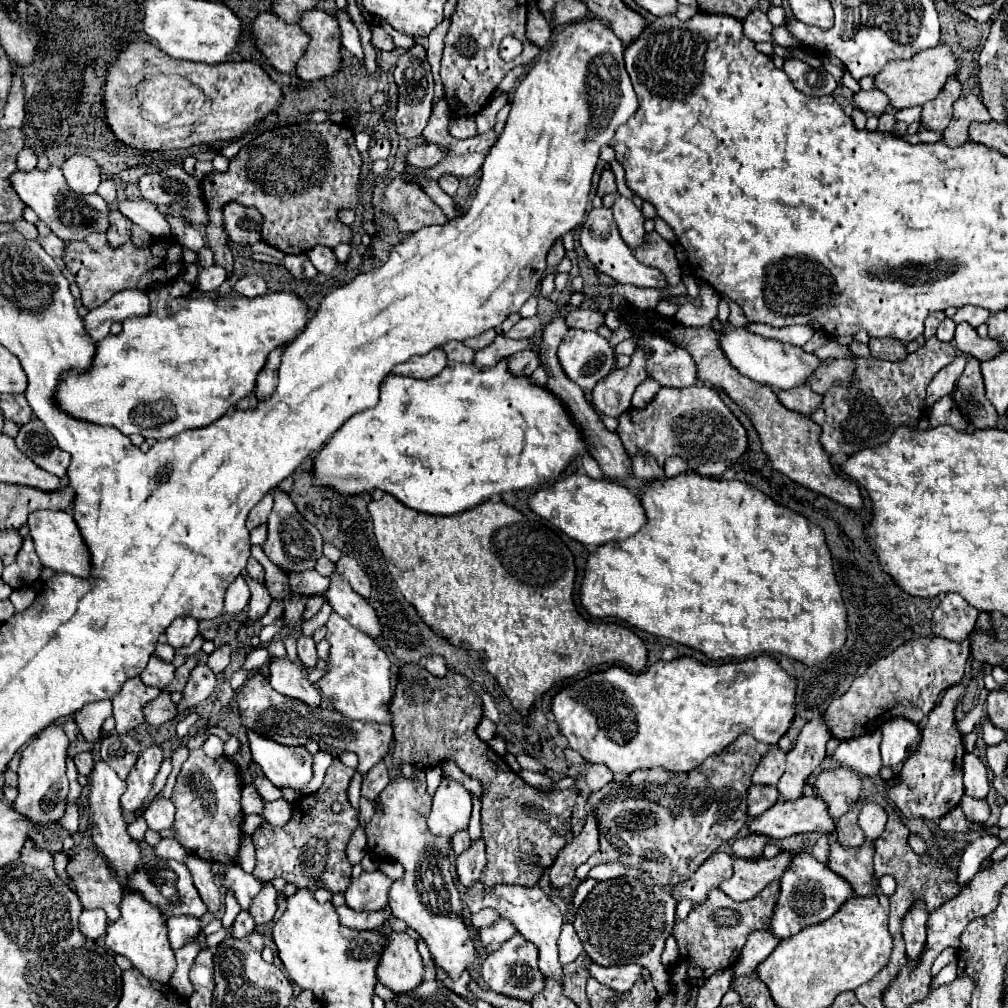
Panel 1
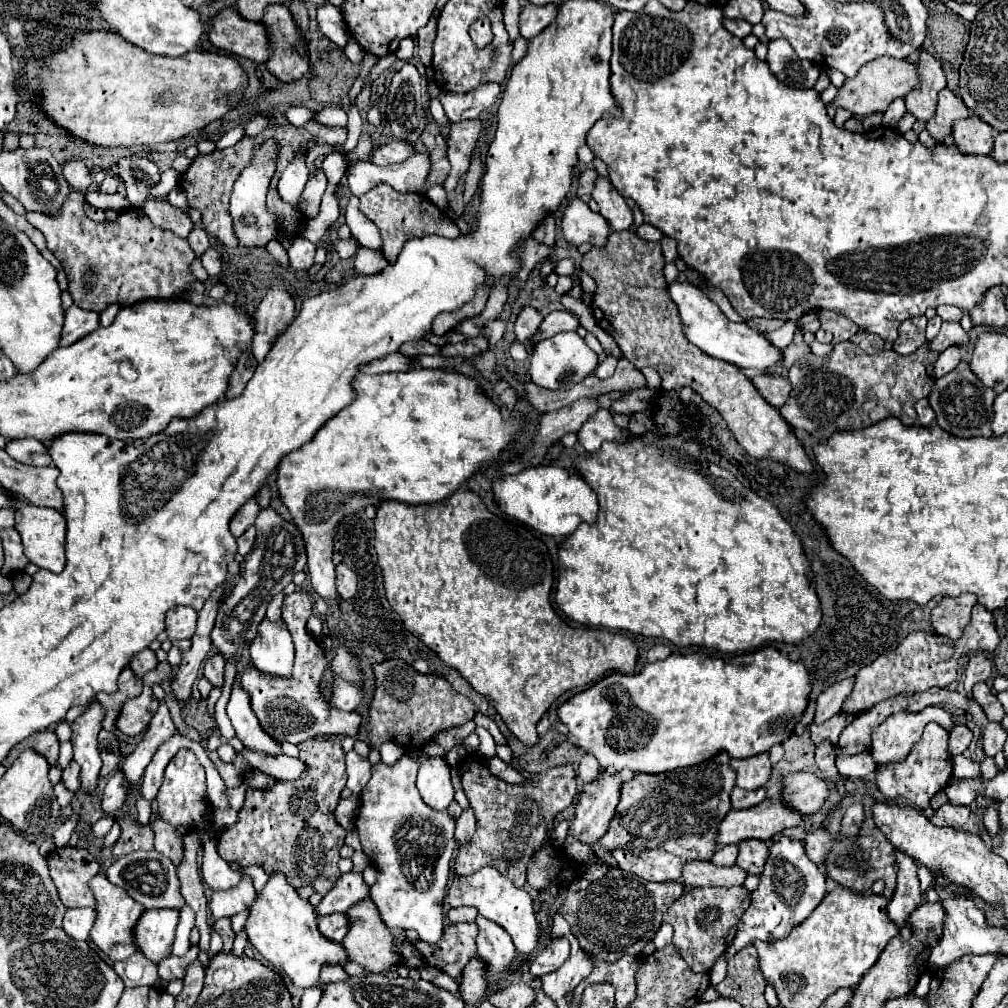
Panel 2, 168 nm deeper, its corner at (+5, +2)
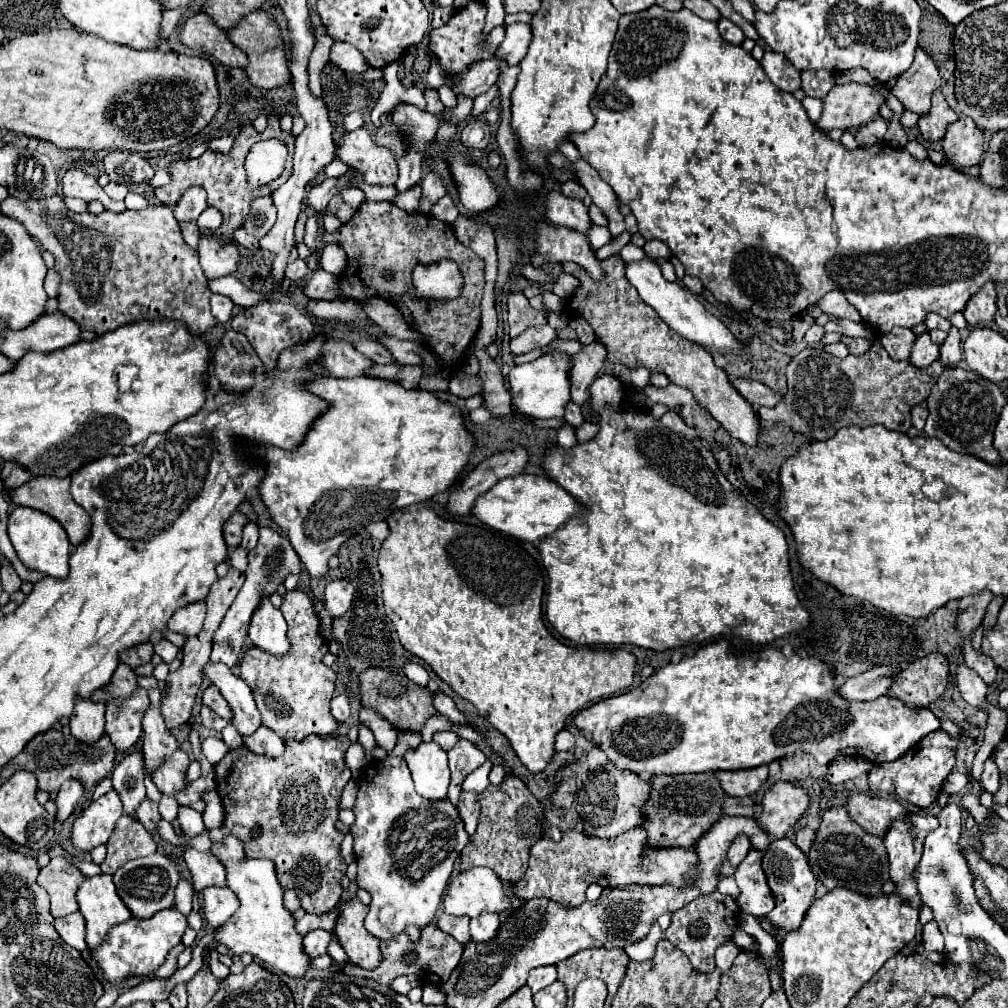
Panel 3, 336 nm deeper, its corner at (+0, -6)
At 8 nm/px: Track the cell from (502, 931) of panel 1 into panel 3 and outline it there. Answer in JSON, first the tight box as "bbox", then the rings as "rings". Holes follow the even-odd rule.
{"bbox":[342,922,464,986],"rings":[[[432,922],[428,928],[424,928],[424,930],[420,932],[420,940],[418,940],[418,942],[412,942],[406,932],[404,932],[404,934],[398,934],[396,938],[382,940],[382,942],[380,942],[382,962],[380,962],[380,966],[376,966],[374,970],[362,970],[360,966],[356,966],[356,964],[352,964],[352,962],[346,962],[344,968],[342,968],[342,972],[344,972],[344,974],[350,974],[350,976],[368,976],[368,978],[372,978],[372,980],[376,980],[376,982],[380,982],[380,984],[386,984],[386,986],[390,986],[390,982],[392,982],[394,978],[412,972],[412,974],[424,978],[426,982],[438,984],[438,980],[440,980],[440,982],[448,980],[448,976],[452,974],[452,970],[458,966],[460,956],[462,956],[462,950],[464,950],[464,948],[462,948],[452,936],[444,934],[444,932]]]}

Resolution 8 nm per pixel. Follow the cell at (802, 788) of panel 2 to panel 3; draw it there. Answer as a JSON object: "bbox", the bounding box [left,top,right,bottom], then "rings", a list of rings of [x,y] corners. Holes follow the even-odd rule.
{"bbox":[754,782,808,838],"rings":[[[776,782],[762,796],[762,814],[754,816],[760,828],[768,836],[784,838],[796,824],[796,820],[808,810],[808,794],[794,782]]]}

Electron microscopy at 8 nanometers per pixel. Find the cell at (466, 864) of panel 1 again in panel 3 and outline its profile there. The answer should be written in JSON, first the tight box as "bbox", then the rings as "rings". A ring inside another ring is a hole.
{"bbox":[458,790,480,836],"rings":[[[462,790],[460,792],[460,802],[458,802],[458,812],[466,824],[466,830],[468,834],[472,836],[476,832],[476,824],[478,824],[478,814],[480,814],[480,808],[478,808],[478,794],[474,792],[466,792]]]}

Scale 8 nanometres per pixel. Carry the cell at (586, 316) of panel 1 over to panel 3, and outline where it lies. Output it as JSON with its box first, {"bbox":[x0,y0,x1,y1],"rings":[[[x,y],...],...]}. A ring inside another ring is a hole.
{"bbox":[510,324,556,354],"rings":[[[548,324],[536,326],[536,328],[532,326],[532,328],[524,330],[520,336],[510,340],[510,350],[512,350],[512,354],[524,354],[524,352],[530,352],[534,348],[544,348],[554,338],[556,338],[556,330],[550,328]]]}

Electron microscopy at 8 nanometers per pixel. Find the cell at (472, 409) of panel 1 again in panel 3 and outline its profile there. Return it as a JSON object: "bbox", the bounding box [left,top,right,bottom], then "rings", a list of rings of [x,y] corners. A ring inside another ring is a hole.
{"bbox":[242,376,474,578],"rings":[[[318,376],[308,380],[304,390],[324,398],[328,402],[328,412],[316,418],[296,450],[260,446],[256,442],[244,442],[242,448],[250,460],[260,462],[266,470],[258,492],[270,518],[288,534],[292,548],[310,576],[324,578],[328,572],[328,558],[338,552],[350,532],[366,528],[370,520],[386,520],[394,510],[422,504],[434,494],[448,490],[468,464],[474,440],[464,428],[458,408],[438,400],[432,392],[406,390],[398,386],[398,382],[368,376]]]}

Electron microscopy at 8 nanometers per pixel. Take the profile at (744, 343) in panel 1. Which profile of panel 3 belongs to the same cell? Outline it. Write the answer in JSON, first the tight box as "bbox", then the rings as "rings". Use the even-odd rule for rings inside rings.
{"bbox":[624,258,744,354],"rings":[[[642,258],[638,262],[624,262],[624,270],[626,270],[628,282],[638,290],[640,298],[650,308],[654,308],[656,314],[680,336],[684,336],[700,346],[708,346],[708,350],[712,354],[728,354],[728,352],[740,354],[744,350],[744,346],[732,336],[732,332],[722,324],[722,320],[704,308],[704,304],[698,296],[688,292],[680,282],[668,282],[662,276],[658,262],[654,262],[652,258]]]}

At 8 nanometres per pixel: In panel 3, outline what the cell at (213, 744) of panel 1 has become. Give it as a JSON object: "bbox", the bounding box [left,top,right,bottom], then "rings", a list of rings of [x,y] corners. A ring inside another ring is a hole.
{"bbox":[202,736,228,764],"rings":[[[208,736],[208,738],[202,742],[202,752],[204,752],[204,756],[206,756],[212,764],[218,764],[218,762],[224,758],[224,754],[228,752],[228,746],[222,742],[222,738],[218,738],[218,736]]]}

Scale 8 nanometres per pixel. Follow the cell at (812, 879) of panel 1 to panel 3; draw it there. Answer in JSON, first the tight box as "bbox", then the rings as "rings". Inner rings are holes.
{"bbox":[762,838,818,934],"rings":[[[790,838],[772,840],[770,846],[764,850],[762,866],[764,866],[764,872],[768,876],[768,886],[770,886],[772,894],[774,894],[774,900],[776,900],[776,908],[766,916],[766,920],[780,934],[792,932],[792,930],[796,930],[796,926],[802,924],[806,910],[814,902],[814,892],[816,892],[816,882],[818,880],[812,874],[804,852]]]}

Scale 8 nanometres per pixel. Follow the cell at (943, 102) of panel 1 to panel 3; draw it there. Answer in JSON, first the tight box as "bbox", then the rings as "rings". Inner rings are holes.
{"bbox":[892,48,942,114],"rings":[[[916,48],[912,66],[896,78],[892,94],[904,104],[906,110],[916,114],[926,114],[930,110],[930,96],[942,84],[934,60],[922,50]]]}

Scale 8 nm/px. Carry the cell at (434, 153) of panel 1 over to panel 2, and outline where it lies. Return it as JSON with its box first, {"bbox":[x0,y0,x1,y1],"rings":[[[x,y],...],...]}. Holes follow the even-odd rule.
{"bbox":[371,140,417,166],"rings":[[[393,140],[385,146],[379,146],[377,150],[373,150],[373,158],[371,162],[385,166],[385,164],[397,164],[397,162],[405,162],[409,156],[413,156],[417,152],[415,146],[401,142],[401,140]]]}

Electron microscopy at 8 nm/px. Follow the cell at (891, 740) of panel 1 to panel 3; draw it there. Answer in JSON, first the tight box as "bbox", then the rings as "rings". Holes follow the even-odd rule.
{"bbox":[574,640,940,776],"rings":[[[716,640],[716,642],[700,648],[692,658],[682,658],[678,664],[668,664],[668,666],[656,670],[648,680],[644,680],[638,688],[632,688],[626,694],[606,698],[606,700],[600,700],[600,702],[592,704],[590,708],[582,710],[574,718],[574,724],[578,728],[590,732],[592,740],[608,754],[608,758],[618,768],[626,768],[626,770],[632,770],[636,774],[646,774],[648,772],[648,774],[654,774],[654,776],[658,776],[658,774],[684,774],[684,772],[704,774],[704,772],[716,772],[716,770],[756,768],[760,764],[770,764],[772,760],[784,758],[786,754],[792,754],[796,750],[804,750],[804,752],[812,754],[820,764],[830,764],[836,756],[860,756],[860,758],[870,760],[870,762],[892,762],[892,760],[898,760],[900,756],[904,756],[906,750],[910,750],[926,734],[940,728],[940,720],[928,708],[910,710],[898,698],[882,696],[882,698],[876,698],[876,700],[870,700],[870,702],[844,702],[844,698],[840,698],[840,694],[836,690],[832,666],[828,666],[826,662],[822,662],[818,658],[800,658],[796,654],[786,658],[778,648],[772,648],[772,646],[762,646],[752,656],[744,656],[744,654],[734,654],[730,650],[728,640]]]}

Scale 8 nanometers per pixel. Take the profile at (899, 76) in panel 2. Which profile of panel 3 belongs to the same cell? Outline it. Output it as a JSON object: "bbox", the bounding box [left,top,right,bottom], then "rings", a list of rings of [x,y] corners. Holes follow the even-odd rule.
{"bbox":[814,84,884,132],"rings":[[[836,84],[824,98],[824,108],[820,120],[814,126],[820,132],[838,130],[852,130],[868,124],[878,116],[880,104],[884,98],[880,92],[866,84]]]}

